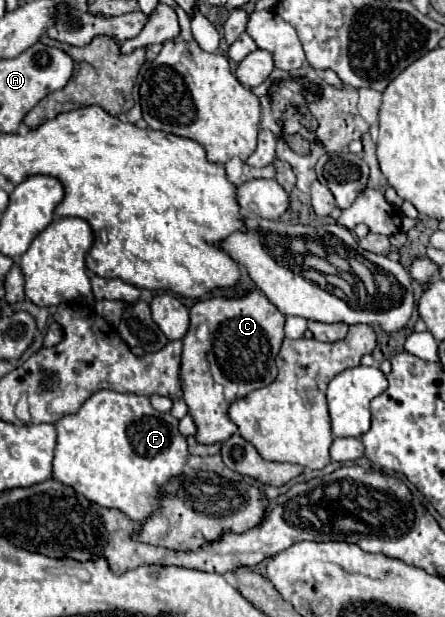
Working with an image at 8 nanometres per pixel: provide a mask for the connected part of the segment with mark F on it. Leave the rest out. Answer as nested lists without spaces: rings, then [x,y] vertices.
[[[113,390],[95,392],[75,414],[67,414],[55,422],[57,446],[53,458],[53,480],[71,486],[77,494],[103,506],[127,514],[131,520],[145,520],[155,508],[157,490],[171,478],[183,472],[187,464],[187,442],[177,430],[177,418],[155,412],[149,398],[135,394],[121,394]]]

